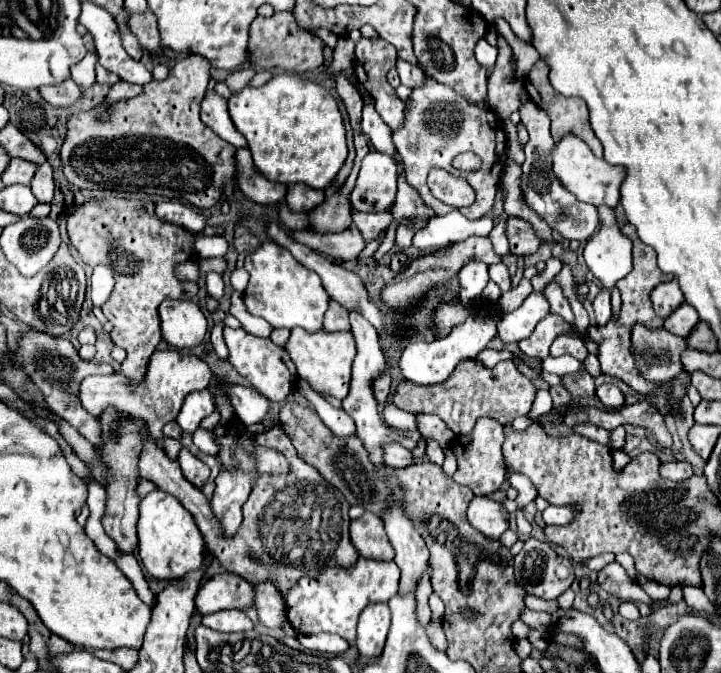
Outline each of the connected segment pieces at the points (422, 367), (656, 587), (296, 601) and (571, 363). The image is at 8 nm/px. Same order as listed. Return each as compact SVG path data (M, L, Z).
M470 315L464 323L452 327L452 331L446 337L438 339L438 341L432 341L432 343L416 341L416 343L410 343L402 351L402 355L398 359L398 365L402 365L402 377L412 381L412 383L418 383L418 385L442 383L444 379L450 377L450 373L454 371L454 367L462 359L478 357L478 353L486 349L488 341L494 335L496 335L496 321L494 319L484 319L480 315Z
M638 575L638 585L650 595L652 601L668 601L668 597L670 597L670 587L668 585L648 581L646 577L640 577L640 575Z
M360 557L350 569L326 569L320 577L302 577L286 597L286 615L298 633L336 633L350 645L356 643L356 619L366 605L388 601L398 591L400 569L394 561L374 561Z
M569 355L556 358L548 356L542 361L541 367L550 373L563 376L578 372L583 367L583 363Z

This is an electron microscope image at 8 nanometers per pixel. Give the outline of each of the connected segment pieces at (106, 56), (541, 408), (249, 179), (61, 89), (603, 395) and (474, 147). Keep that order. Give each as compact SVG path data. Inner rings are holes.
M84 3L80 23L92 33L102 67L116 73L122 81L128 83L146 85L152 79L152 73L124 51L116 21L106 9L92 3Z
M538 389L534 407L532 407L532 411L528 413L528 419L530 419L530 421L538 421L538 417L540 417L542 413L548 413L550 409L552 409L552 397L550 397L548 389Z
M248 149L236 151L236 185L248 199L260 205L274 205L286 197L286 185L268 181L254 167Z
M64 79L60 85L40 87L38 91L50 105L58 105L58 107L68 107L80 97L80 89L72 79Z
M602 383L598 389L596 389L596 397L602 401L604 407L608 409L618 409L624 405L624 395L622 391L614 385L614 383Z
M426 77L426 85L422 89L412 91L412 97L408 101L406 123L402 129L392 133L392 139L394 139L394 145L404 161L406 181L420 193L424 203L436 215L446 215L448 211L452 211L452 207L444 205L442 201L438 201L430 193L430 189L426 185L426 175L428 175L430 167L445 169L457 177L464 178L474 187L476 201L470 207L460 209L460 213L464 217L480 219L490 211L490 207L494 203L494 195L500 185L500 177L502 177L502 153L506 151L504 125L502 125L500 117L496 117L496 113L480 109L476 105L470 105L466 99L456 95L450 87L440 85L440 83ZM462 151L472 151L482 159L482 165L476 173L464 173L464 171L458 171L452 166L452 161Z

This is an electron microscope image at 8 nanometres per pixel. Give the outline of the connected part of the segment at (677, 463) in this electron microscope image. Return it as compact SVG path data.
M674 459L674 461L662 463L660 475L670 479L670 481L684 481L684 479L690 479L694 475L694 469L692 469L692 465L688 461Z

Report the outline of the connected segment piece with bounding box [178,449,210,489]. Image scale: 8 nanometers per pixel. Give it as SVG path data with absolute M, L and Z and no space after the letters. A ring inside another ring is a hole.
M182 449L182 451L180 451L178 461L180 461L180 467L182 467L184 477L186 477L192 485L196 485L196 487L200 489L200 487L206 483L208 475L210 475L208 465L204 465L200 459L196 459L188 449Z

